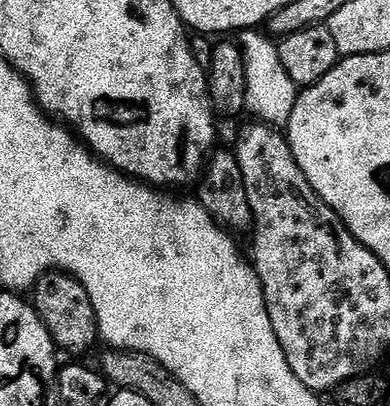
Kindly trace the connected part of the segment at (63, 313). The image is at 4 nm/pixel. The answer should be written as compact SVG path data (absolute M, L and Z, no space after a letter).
M46 272L41 276L35 288L31 289L30 300L34 305L37 314L42 318L42 322L46 326L46 330L50 334L53 344L61 353L69 352L69 357L80 358L83 352L91 350L100 340L100 327L98 326L98 318L94 314L94 302L90 302L90 294L86 294L86 290L82 286L82 282L78 282L74 276L69 276L66 272Z

